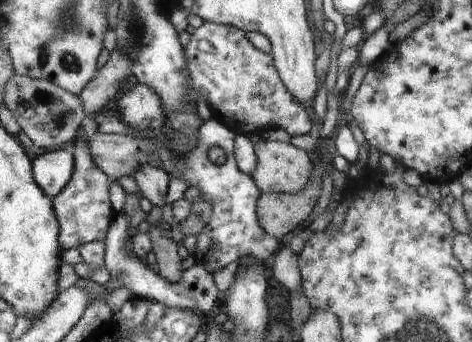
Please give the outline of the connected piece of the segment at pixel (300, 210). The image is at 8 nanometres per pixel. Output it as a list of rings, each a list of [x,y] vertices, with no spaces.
[[[319,176],[313,177],[308,187],[297,194],[262,193],[256,208],[260,225],[268,235],[280,241],[307,219],[321,193],[322,179]]]

